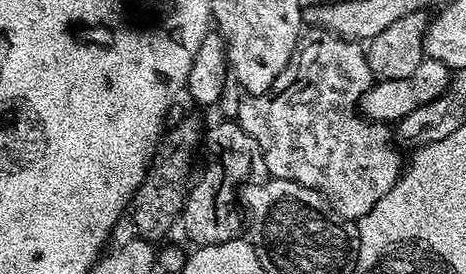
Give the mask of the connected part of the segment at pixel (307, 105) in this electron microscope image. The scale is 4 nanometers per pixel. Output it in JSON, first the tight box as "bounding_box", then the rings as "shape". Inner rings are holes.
{"bounding_box":[236,36,403,220],"shape":[[[336,36],[321,37],[325,38],[298,49],[288,75],[289,86],[282,85],[276,92],[268,94],[242,97],[236,121],[253,137],[255,144],[259,144],[265,170],[273,173],[270,175],[274,179],[292,182],[297,188],[306,186],[322,194],[338,214],[338,219],[359,220],[367,216],[367,212],[371,212],[371,208],[375,208],[375,204],[379,204],[379,200],[383,200],[400,180],[403,160],[401,162],[397,155],[398,147],[390,127],[368,121],[359,113],[362,96],[375,84],[371,68],[367,68],[362,43]]]}

